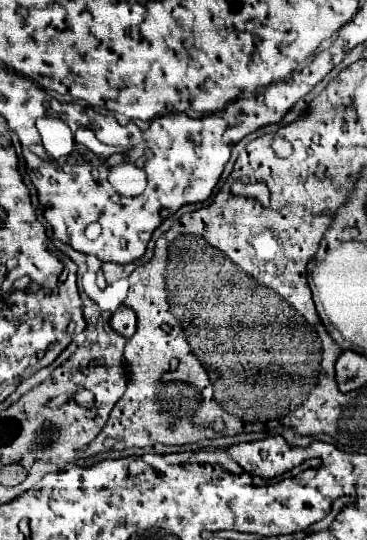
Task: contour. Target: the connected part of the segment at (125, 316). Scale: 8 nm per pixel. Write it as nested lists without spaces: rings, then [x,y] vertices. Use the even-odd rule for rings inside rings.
[[[118,307],[118,311],[112,315],[110,319],[110,325],[112,329],[122,335],[124,339],[130,339],[136,331],[136,317],[134,317],[134,311],[130,307]]]

